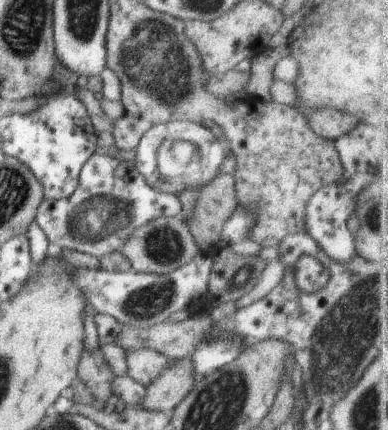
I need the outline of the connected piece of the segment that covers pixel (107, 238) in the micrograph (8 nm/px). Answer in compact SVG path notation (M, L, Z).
M94 153L82 167L79 174L78 188L74 194L62 199L43 199L36 213L36 222L42 228L53 250L71 249L72 251L94 254L99 259L112 252L120 252L126 244L127 238L135 230L142 228L148 222L157 218L174 218L180 216L181 205L177 196L160 192L150 186L134 162L120 160L116 156L104 156Z

